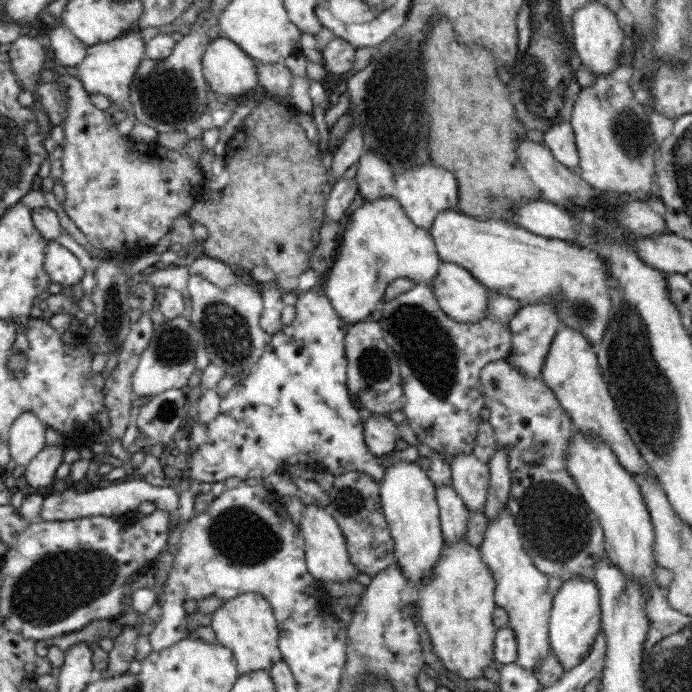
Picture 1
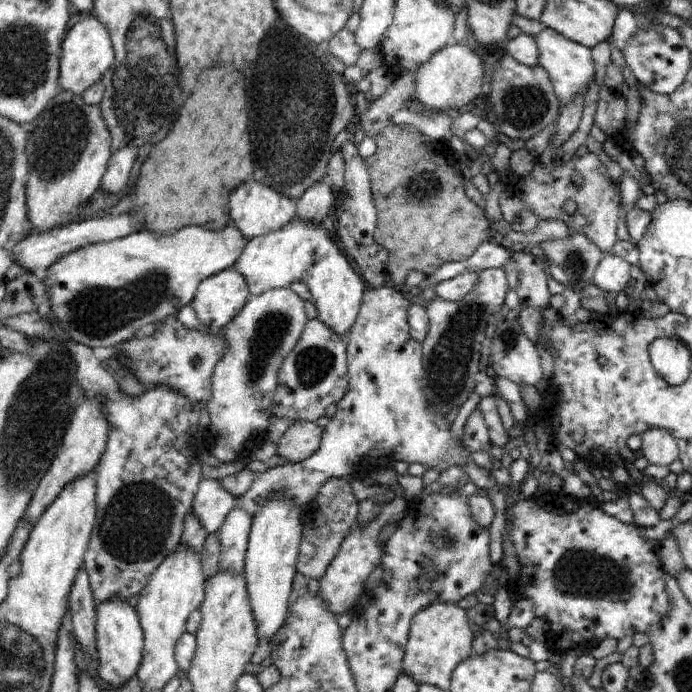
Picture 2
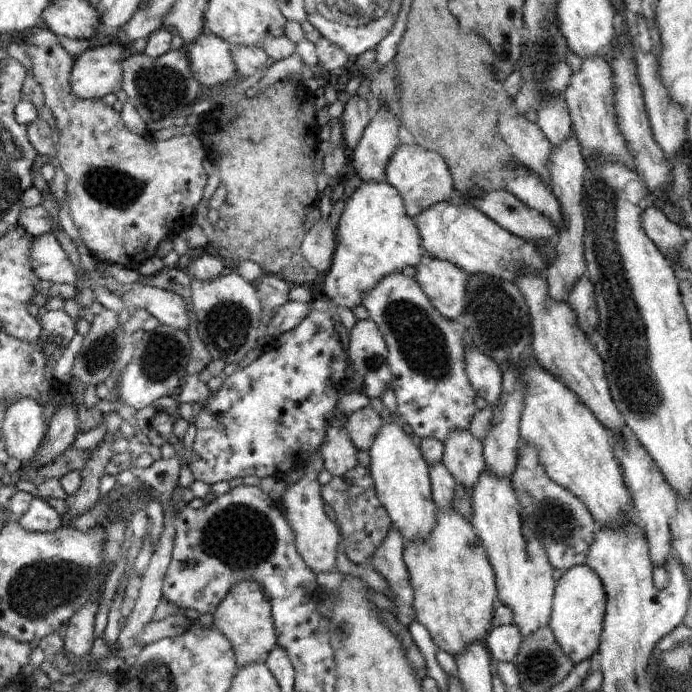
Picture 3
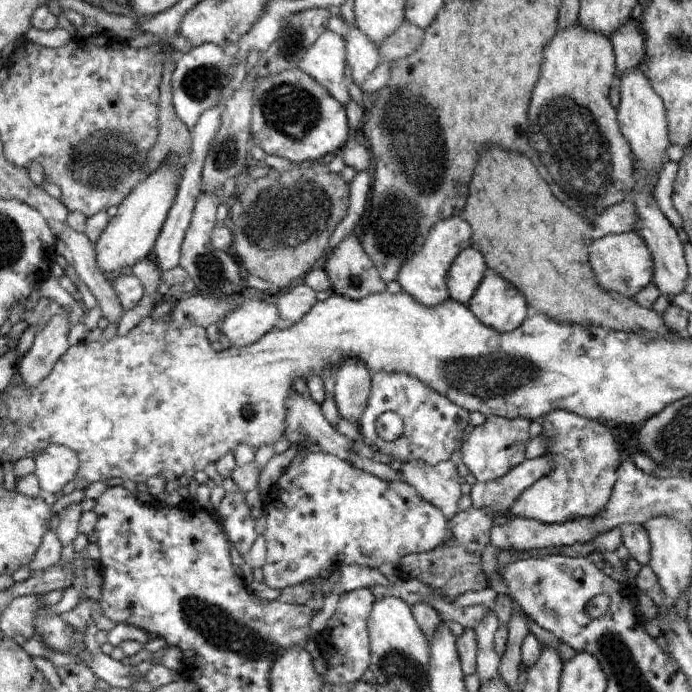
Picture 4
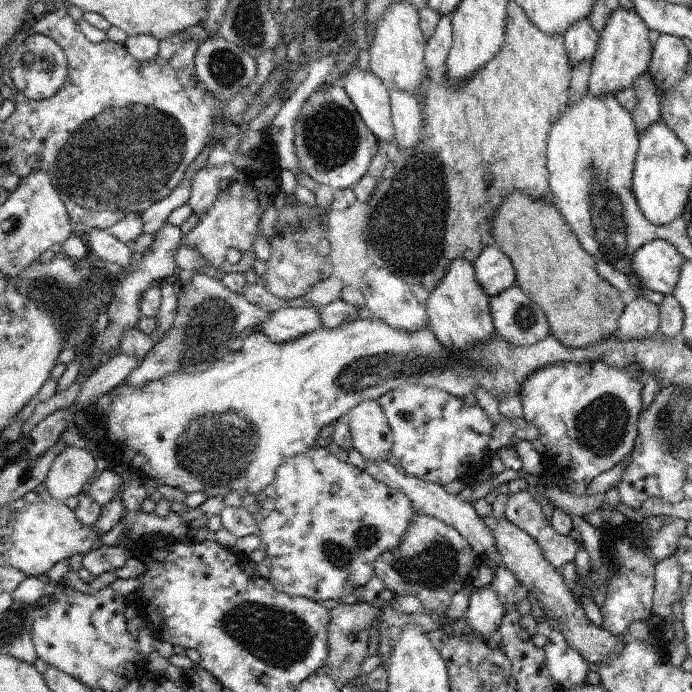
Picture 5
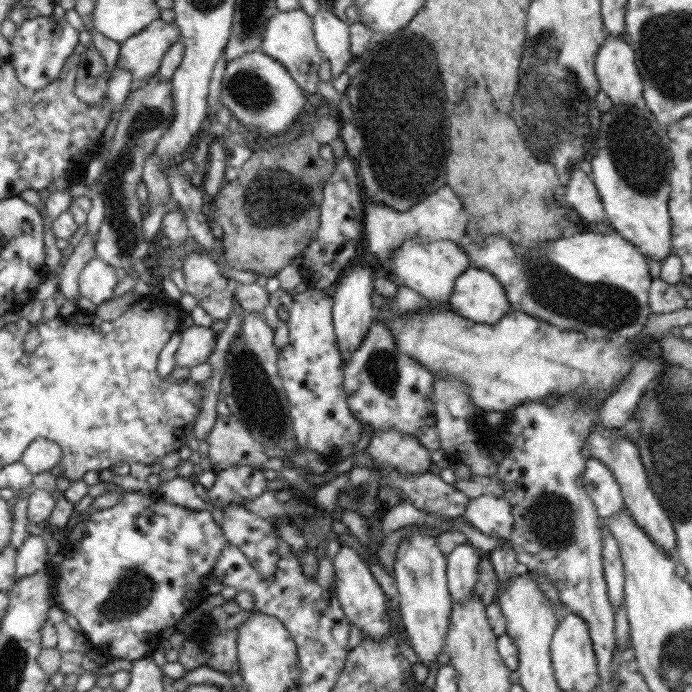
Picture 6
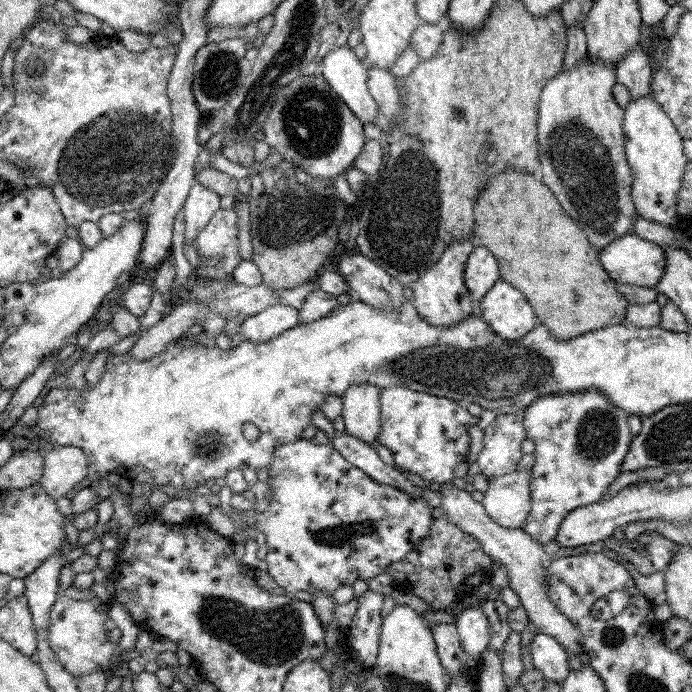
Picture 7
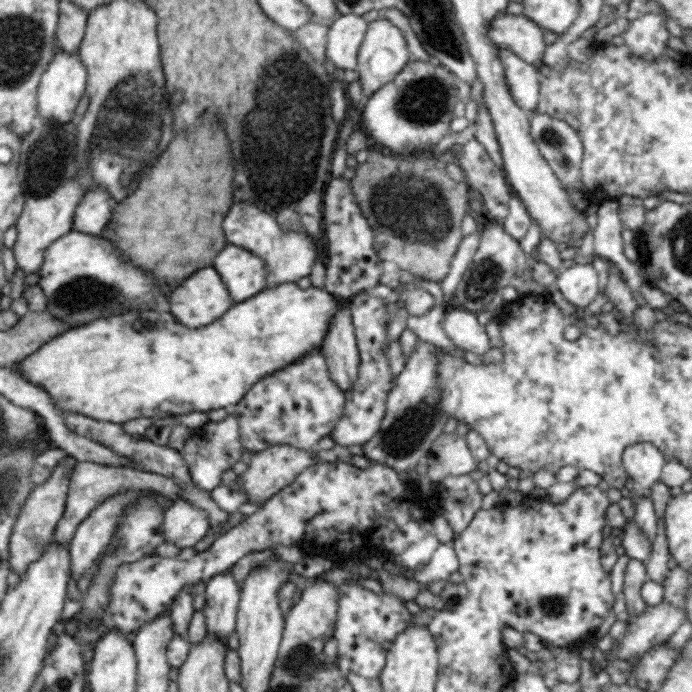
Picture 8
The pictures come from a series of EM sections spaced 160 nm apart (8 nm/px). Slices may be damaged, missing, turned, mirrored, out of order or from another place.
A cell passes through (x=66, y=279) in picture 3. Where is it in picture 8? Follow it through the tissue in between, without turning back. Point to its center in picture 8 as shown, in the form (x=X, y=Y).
(x=578, y=285)

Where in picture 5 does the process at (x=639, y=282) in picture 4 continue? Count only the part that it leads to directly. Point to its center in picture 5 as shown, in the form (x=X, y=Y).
(x=657, y=265)

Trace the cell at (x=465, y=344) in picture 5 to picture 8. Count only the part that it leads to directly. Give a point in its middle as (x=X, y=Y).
(x=286, y=256)

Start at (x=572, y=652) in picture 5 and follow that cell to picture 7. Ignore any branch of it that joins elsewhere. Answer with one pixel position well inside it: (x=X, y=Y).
(x=549, y=657)

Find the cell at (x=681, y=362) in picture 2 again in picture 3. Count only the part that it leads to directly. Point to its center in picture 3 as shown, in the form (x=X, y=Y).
(x=0, y=281)

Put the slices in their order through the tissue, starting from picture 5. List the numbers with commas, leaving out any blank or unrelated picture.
5, 7, 4, 8, 6, 2, 1, 3

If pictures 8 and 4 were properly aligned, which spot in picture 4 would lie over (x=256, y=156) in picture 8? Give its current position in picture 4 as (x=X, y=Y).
(x=435, y=156)

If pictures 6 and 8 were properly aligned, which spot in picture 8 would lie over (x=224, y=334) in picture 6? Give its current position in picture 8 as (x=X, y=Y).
(x=467, y=334)

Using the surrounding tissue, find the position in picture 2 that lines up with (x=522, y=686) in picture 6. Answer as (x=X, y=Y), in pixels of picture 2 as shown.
(x=169, y=686)

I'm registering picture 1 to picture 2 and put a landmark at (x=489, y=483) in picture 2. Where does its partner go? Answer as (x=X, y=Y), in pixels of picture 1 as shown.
(x=202, y=483)

